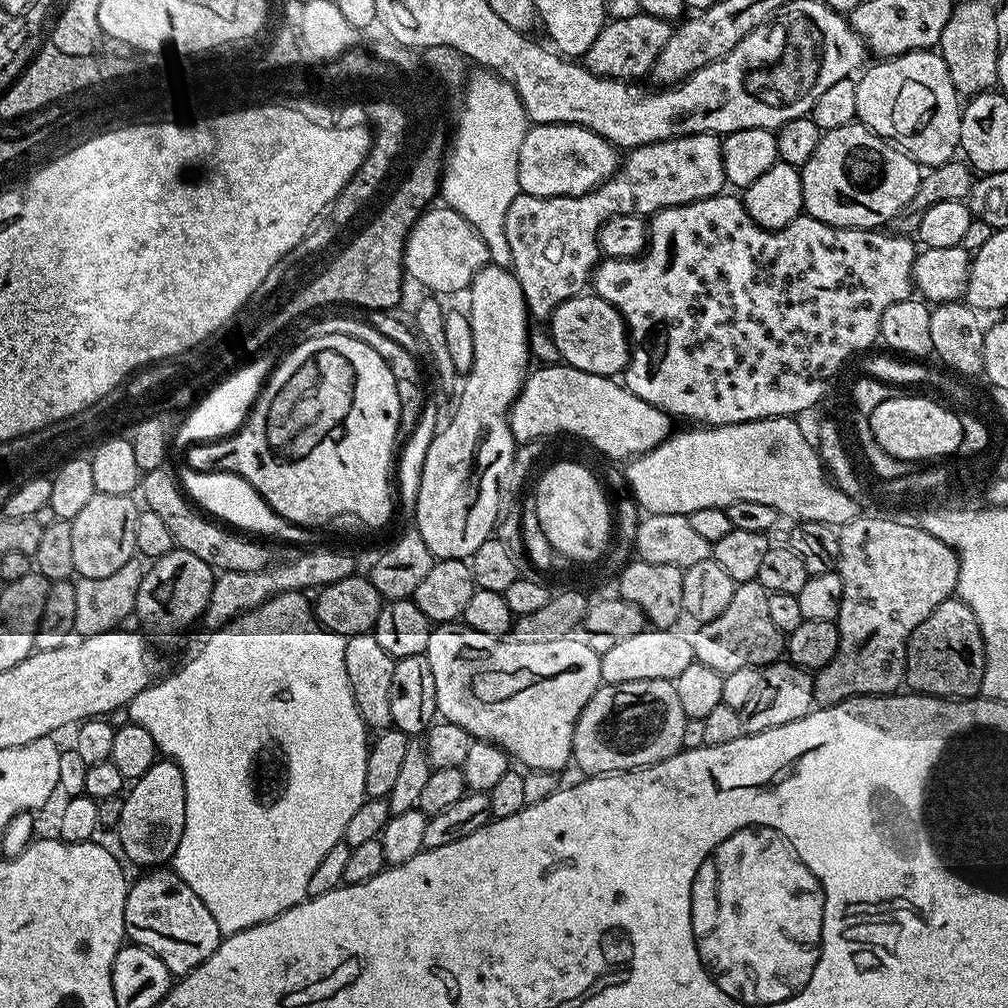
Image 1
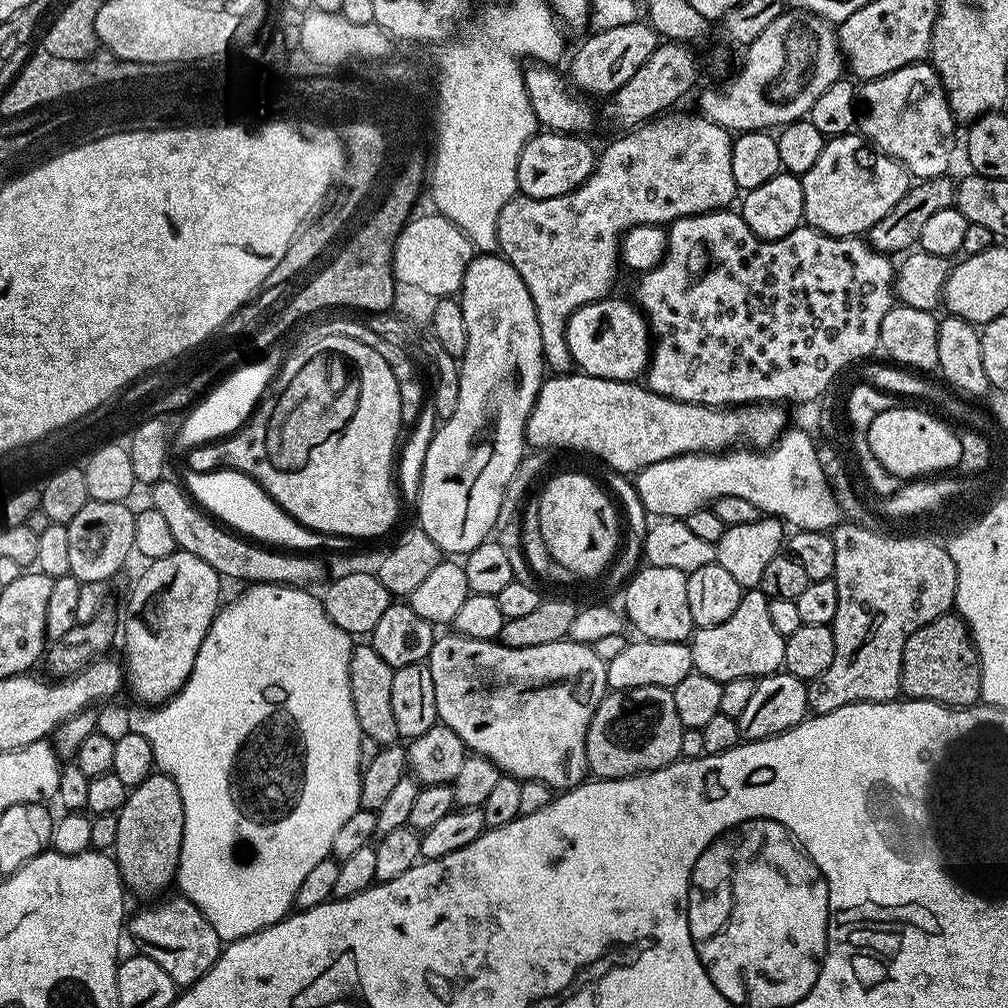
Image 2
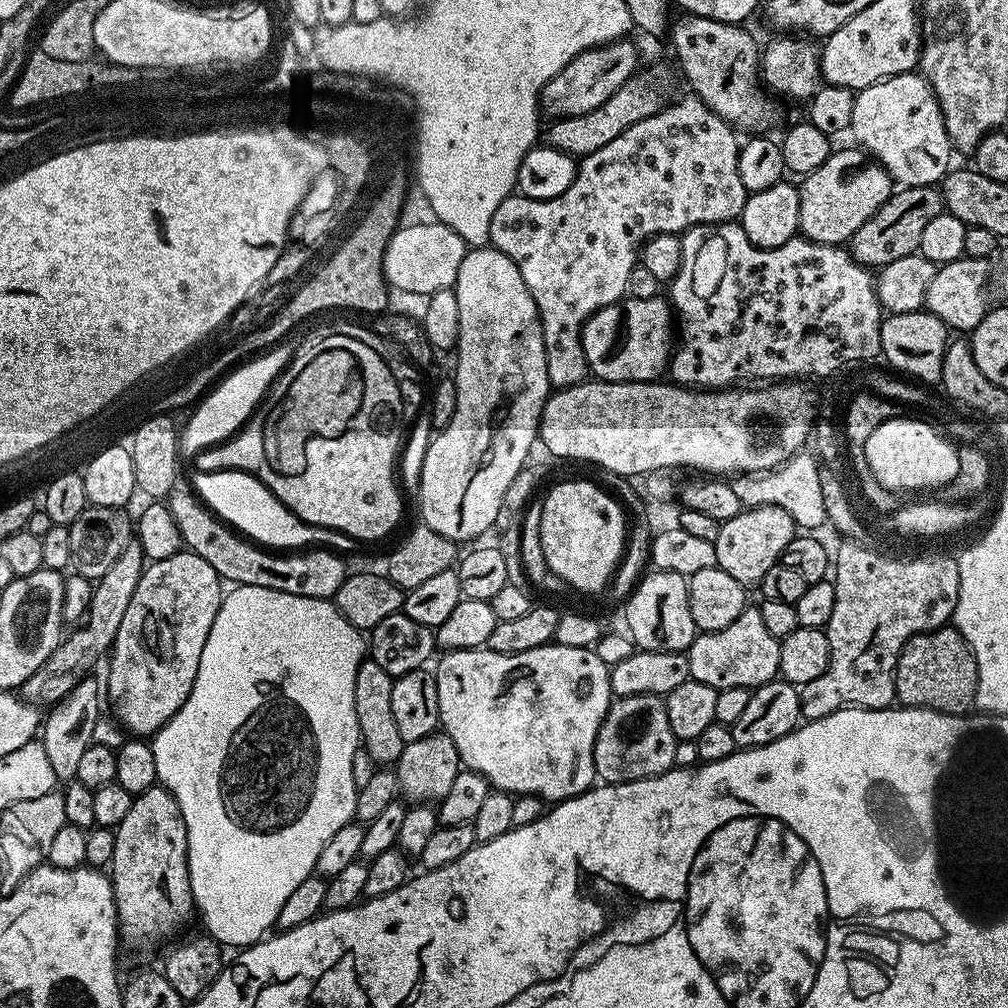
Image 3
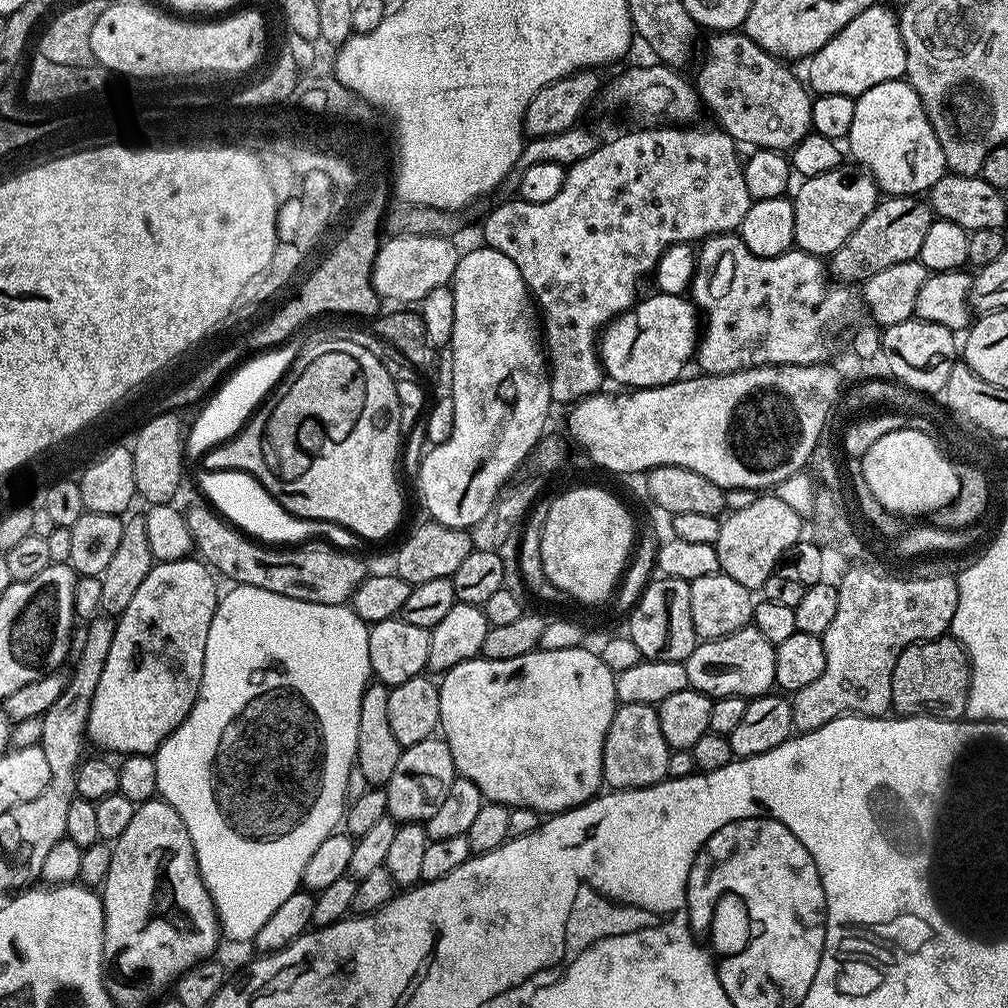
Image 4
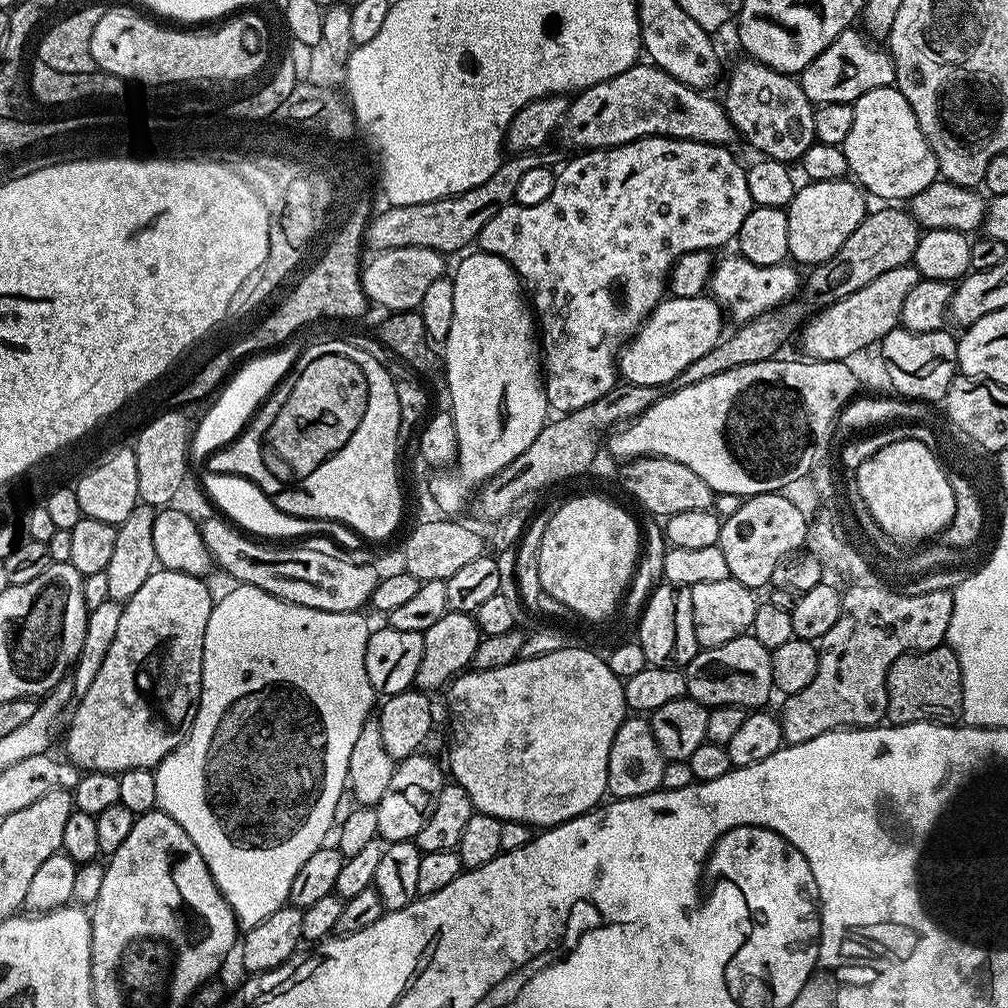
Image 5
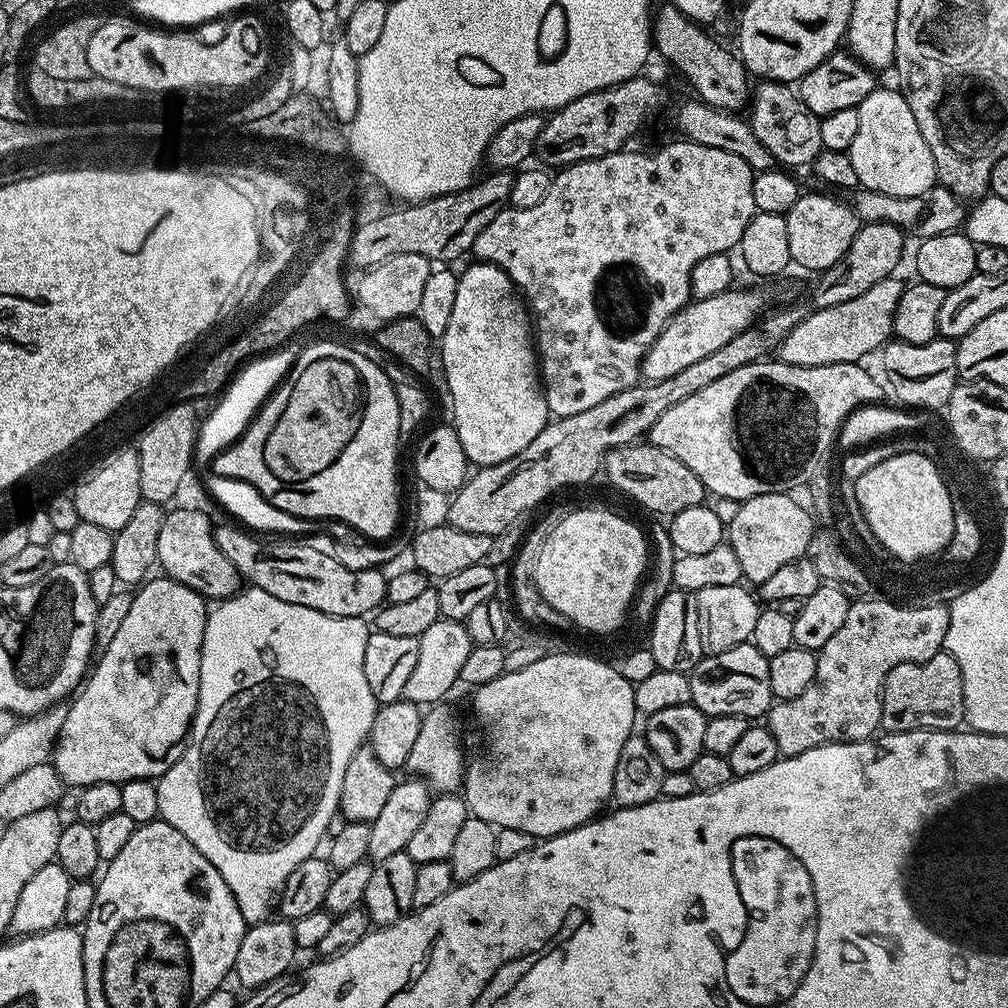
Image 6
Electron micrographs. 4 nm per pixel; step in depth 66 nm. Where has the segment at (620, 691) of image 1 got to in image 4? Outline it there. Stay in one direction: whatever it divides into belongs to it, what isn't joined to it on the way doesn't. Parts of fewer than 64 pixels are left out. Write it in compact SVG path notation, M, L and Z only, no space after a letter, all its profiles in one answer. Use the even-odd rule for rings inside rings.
M642 702L620 704L610 722L602 750L602 774L609 789L649 788L667 777L666 762L669 746L662 738L662 725L658 722L655 707Z

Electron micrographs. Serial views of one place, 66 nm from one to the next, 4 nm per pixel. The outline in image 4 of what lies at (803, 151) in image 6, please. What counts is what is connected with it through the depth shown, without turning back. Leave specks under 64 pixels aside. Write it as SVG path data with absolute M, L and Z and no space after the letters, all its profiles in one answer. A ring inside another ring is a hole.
M729 30L725 33L713 33L710 38L702 65L694 75L701 103L716 116L717 125L739 145L744 146L746 143L755 149L791 151L793 146L811 133L813 97L805 83L801 79L799 81L779 57L765 51L743 32Z

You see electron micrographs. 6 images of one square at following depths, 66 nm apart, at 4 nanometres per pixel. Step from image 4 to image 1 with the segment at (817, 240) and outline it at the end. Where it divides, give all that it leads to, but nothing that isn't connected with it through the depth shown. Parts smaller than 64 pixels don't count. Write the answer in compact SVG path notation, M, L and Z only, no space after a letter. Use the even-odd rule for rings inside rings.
M859 122L838 126L838 130L823 133L810 158L800 168L804 212L835 228L879 229L887 222L895 221L901 210L918 194L921 165L895 144L883 140L878 134Z

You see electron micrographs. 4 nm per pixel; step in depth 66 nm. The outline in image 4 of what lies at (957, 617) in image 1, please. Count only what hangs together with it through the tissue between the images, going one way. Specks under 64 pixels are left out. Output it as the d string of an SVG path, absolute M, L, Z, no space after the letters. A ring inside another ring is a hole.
M955 638L921 640L894 662L892 671L893 713L900 716L936 716L940 720L963 720L968 710L970 683L968 654Z

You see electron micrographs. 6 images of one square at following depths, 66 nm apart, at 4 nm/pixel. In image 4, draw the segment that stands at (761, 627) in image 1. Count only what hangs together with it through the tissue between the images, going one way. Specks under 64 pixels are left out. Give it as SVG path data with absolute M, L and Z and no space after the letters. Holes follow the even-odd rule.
M754 626L738 630L717 640L700 640L690 658L683 661L688 687L713 700L727 696L766 696L773 691L776 675L774 658L776 645L772 644Z

